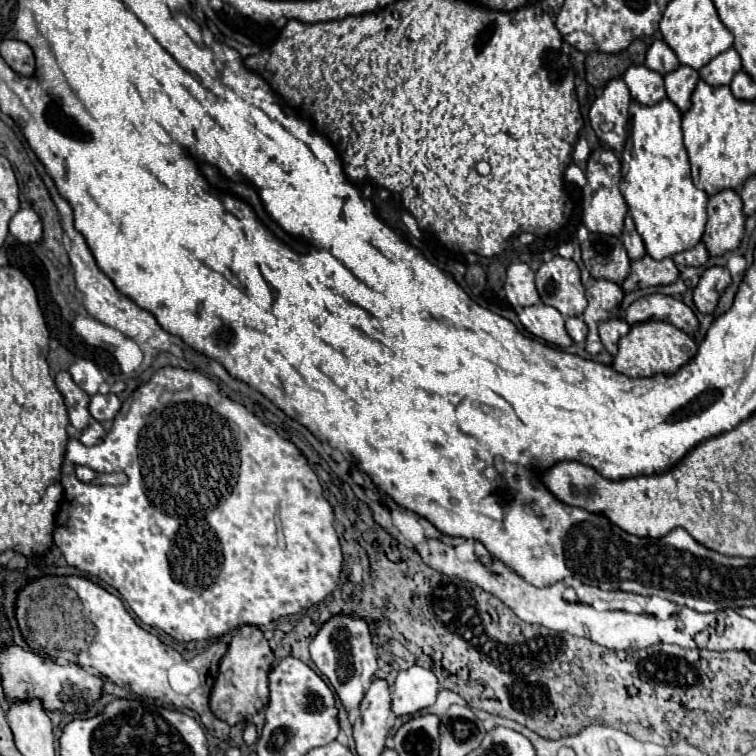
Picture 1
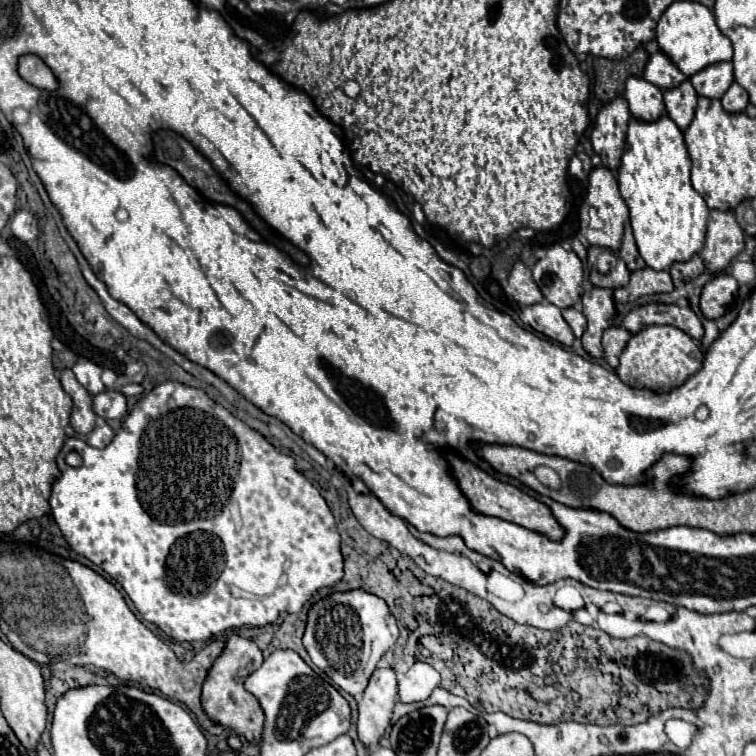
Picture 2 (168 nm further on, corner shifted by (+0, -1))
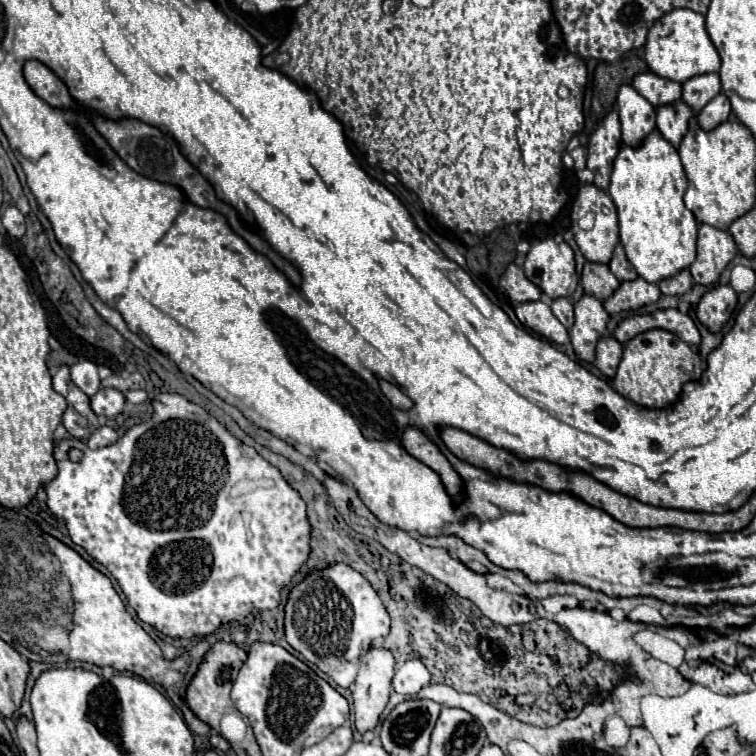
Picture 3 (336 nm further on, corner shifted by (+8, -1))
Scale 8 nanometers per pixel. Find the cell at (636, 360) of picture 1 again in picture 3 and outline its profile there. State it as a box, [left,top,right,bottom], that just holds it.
[612,330,702,410]

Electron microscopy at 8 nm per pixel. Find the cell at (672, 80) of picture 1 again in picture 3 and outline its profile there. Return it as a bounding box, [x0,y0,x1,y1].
[656,100,692,148]

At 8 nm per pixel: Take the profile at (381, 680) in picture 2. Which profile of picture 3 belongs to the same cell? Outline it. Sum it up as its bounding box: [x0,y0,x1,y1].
[354,648,394,732]

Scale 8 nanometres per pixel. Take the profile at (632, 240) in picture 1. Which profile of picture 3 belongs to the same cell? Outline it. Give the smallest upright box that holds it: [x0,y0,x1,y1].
[608,244,638,282]

